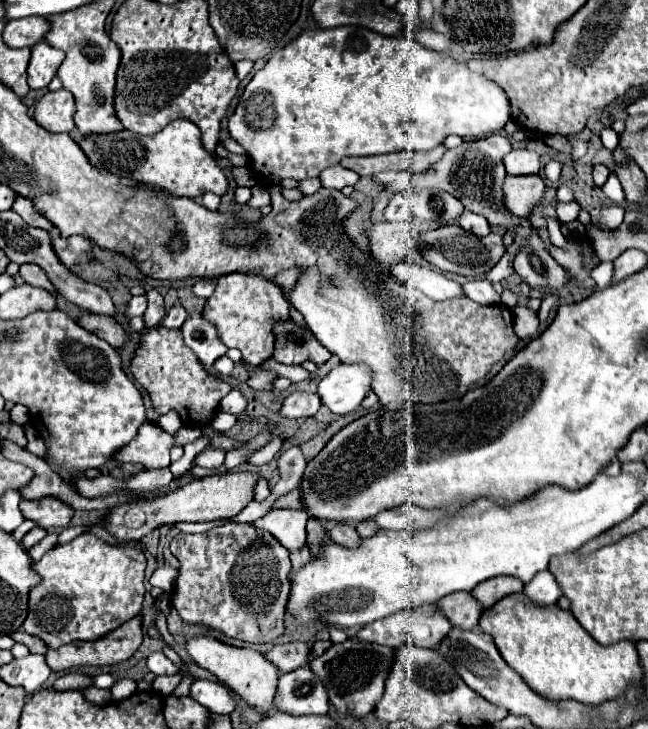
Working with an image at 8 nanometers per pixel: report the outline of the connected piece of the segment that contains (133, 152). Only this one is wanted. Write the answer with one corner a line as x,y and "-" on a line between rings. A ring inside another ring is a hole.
176,119
152,137
122,129
108,135
82,135
78,145
96,169
104,169
118,177
128,177
140,183
150,183
170,191
176,197
198,199
208,191
224,195
228,189
228,181
224,171
218,167
218,159
202,147
200,129
188,119

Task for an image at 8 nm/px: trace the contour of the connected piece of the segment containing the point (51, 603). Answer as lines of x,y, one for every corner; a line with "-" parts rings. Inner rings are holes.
82,533
74,541
50,549
32,567
42,581
28,591
28,615
22,623
22,629
42,639
48,645
48,649
62,647
70,641
96,641
106,633
118,629
124,621
136,617
142,609
144,599
142,581
144,581
146,557
140,549
112,547
92,533

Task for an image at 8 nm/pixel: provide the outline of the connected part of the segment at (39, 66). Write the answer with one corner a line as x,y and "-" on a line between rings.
40,41
32,47
32,57
28,63
28,85
30,89
44,89
54,79
58,67
62,65
62,51
50,47
48,43

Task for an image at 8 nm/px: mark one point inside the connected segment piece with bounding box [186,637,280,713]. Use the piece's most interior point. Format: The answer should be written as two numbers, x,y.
251,676

